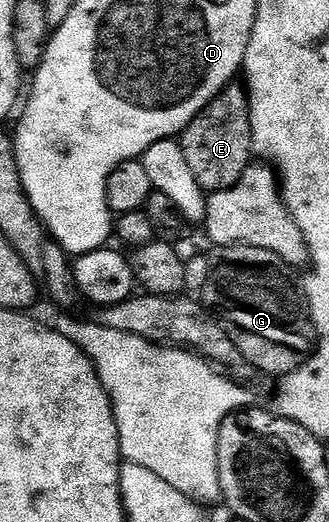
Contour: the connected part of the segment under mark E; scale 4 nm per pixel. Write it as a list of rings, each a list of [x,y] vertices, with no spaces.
[[[230,86],[223,89],[188,124],[179,137],[183,158],[187,158],[187,166],[191,166],[191,174],[195,174],[199,186],[209,194],[235,186],[235,182],[243,178],[243,174],[255,160],[249,94],[244,87],[237,87]]]

